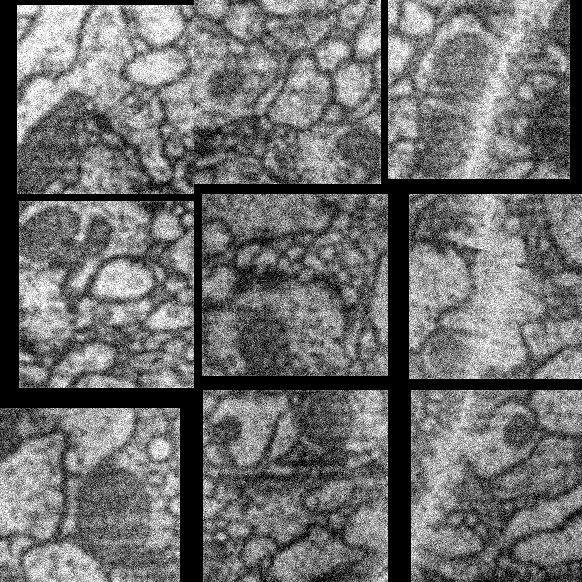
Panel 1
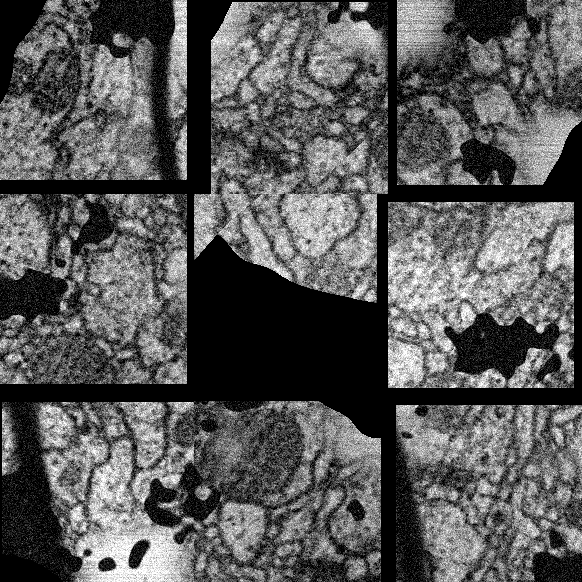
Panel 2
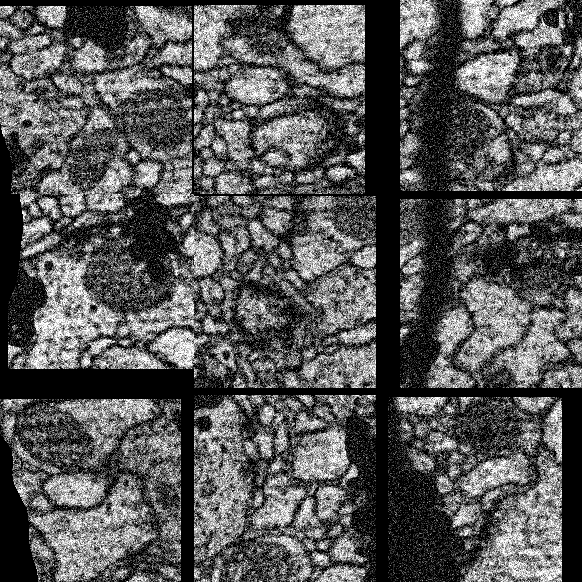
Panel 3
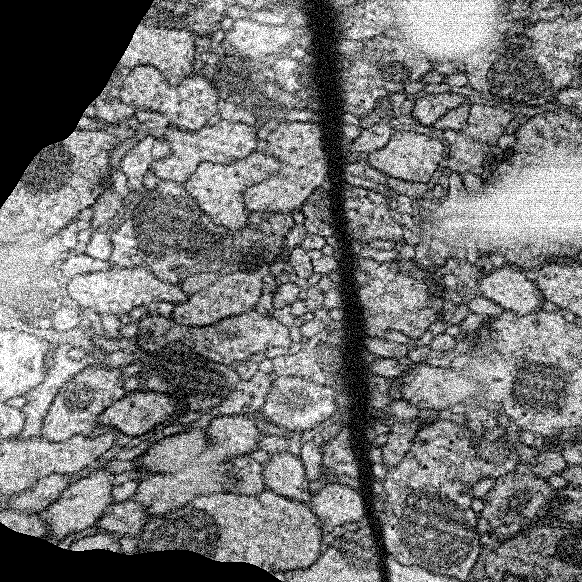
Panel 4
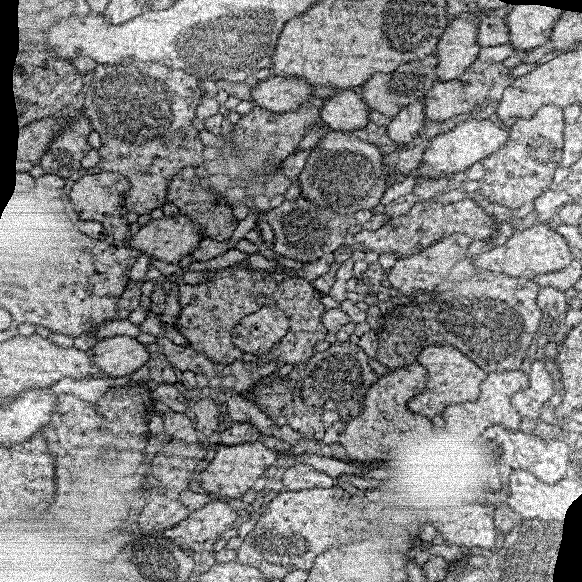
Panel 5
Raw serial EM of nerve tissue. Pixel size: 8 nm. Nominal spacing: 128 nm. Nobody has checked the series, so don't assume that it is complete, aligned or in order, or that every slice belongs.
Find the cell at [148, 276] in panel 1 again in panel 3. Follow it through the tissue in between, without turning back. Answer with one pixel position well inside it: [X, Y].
[197, 255]

